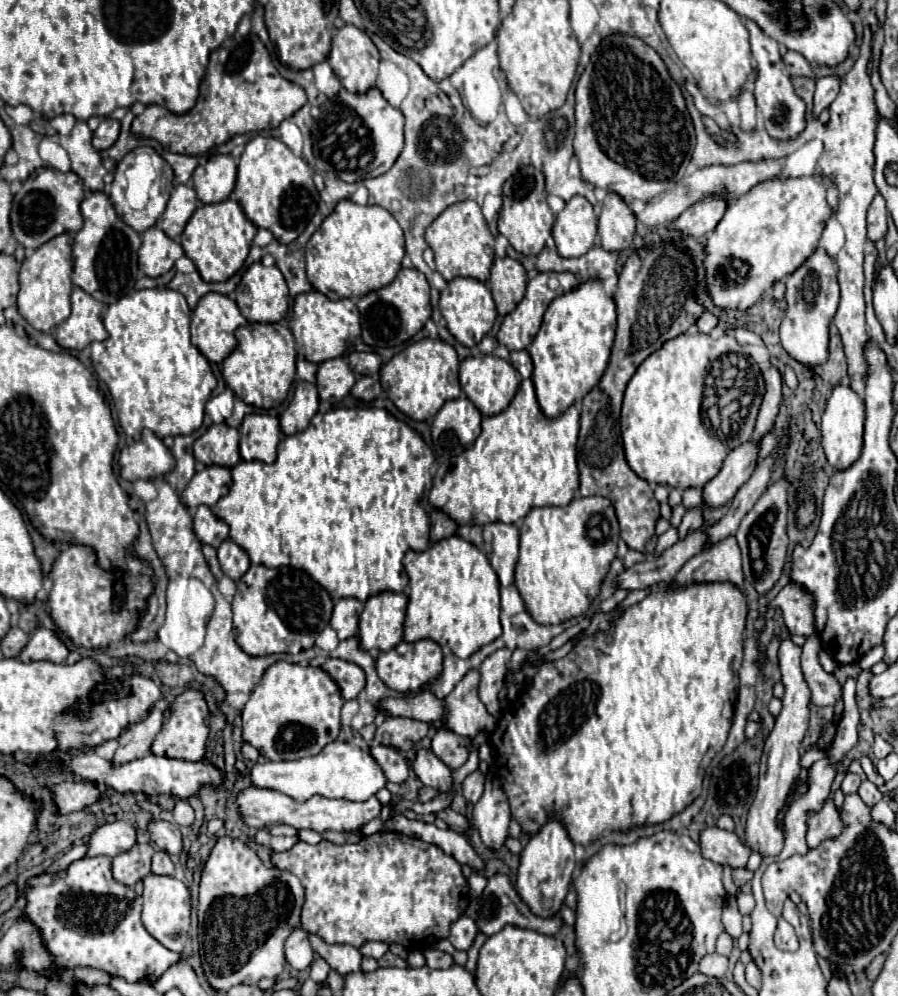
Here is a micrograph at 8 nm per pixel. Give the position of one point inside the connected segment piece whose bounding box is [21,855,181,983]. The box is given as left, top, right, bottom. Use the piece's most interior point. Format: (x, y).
(85, 918)

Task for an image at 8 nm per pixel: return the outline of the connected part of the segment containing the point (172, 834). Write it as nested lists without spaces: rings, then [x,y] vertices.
[[[151,819],[147,825],[147,831],[151,835],[151,839],[169,855],[179,855],[183,851],[183,843],[181,843],[181,833],[179,827],[169,823],[169,821],[155,821]]]

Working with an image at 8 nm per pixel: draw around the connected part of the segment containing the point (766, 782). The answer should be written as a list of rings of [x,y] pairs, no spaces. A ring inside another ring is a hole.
[[[791,639],[781,641],[779,665],[781,665],[783,685],[785,685],[783,709],[781,709],[779,717],[775,719],[775,727],[765,741],[765,749],[763,749],[763,757],[761,757],[761,771],[759,771],[759,789],[757,789],[755,801],[749,809],[747,829],[745,829],[747,845],[753,851],[763,853],[765,857],[775,855],[775,853],[779,853],[779,849],[783,849],[783,833],[777,827],[775,817],[777,817],[777,811],[785,803],[785,797],[791,789],[793,779],[801,771],[799,747],[801,747],[803,735],[805,735],[807,725],[809,725],[809,703],[811,703],[811,691],[809,691],[809,685],[805,681],[805,675],[801,671],[801,647],[795,645]]]

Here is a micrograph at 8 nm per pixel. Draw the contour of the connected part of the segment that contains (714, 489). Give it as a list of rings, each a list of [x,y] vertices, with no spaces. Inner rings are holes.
[[[751,441],[747,445],[739,445],[739,449],[733,449],[727,455],[717,477],[713,477],[703,487],[705,505],[709,505],[711,509],[717,509],[717,507],[723,507],[725,503],[729,503],[735,497],[735,493],[739,491],[739,487],[755,471],[757,453],[759,453],[759,447],[751,445]]]

